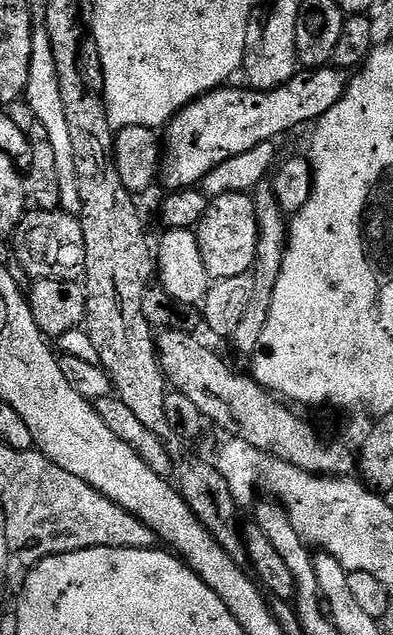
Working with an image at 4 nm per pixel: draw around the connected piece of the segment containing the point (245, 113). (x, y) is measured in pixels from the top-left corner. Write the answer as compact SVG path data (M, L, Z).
M328 64L318 68L300 69L294 76L284 83L283 86L276 87L275 90L227 90L231 88L220 88L210 90L207 94L202 94L194 102L184 106L165 127L165 133L161 138L161 161L159 163L158 177L168 187L168 191L186 190L195 188L202 183L206 174L211 174L221 164L225 164L233 156L249 152L262 142L270 142L278 139L278 134L283 134L286 130L291 130L294 126L303 126L318 122L333 104L341 98L347 90L349 74L346 69L336 68Z

